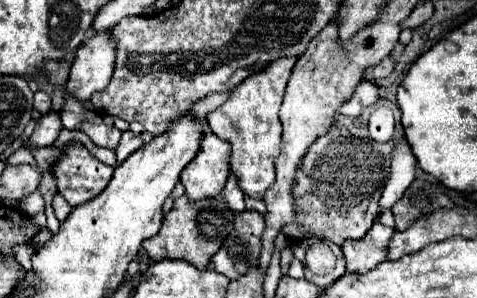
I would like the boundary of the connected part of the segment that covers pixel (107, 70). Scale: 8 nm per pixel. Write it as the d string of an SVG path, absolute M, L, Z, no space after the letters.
M91 32L77 48L69 72L67 92L77 100L89 100L93 92L107 88L115 68L117 44L107 32Z

